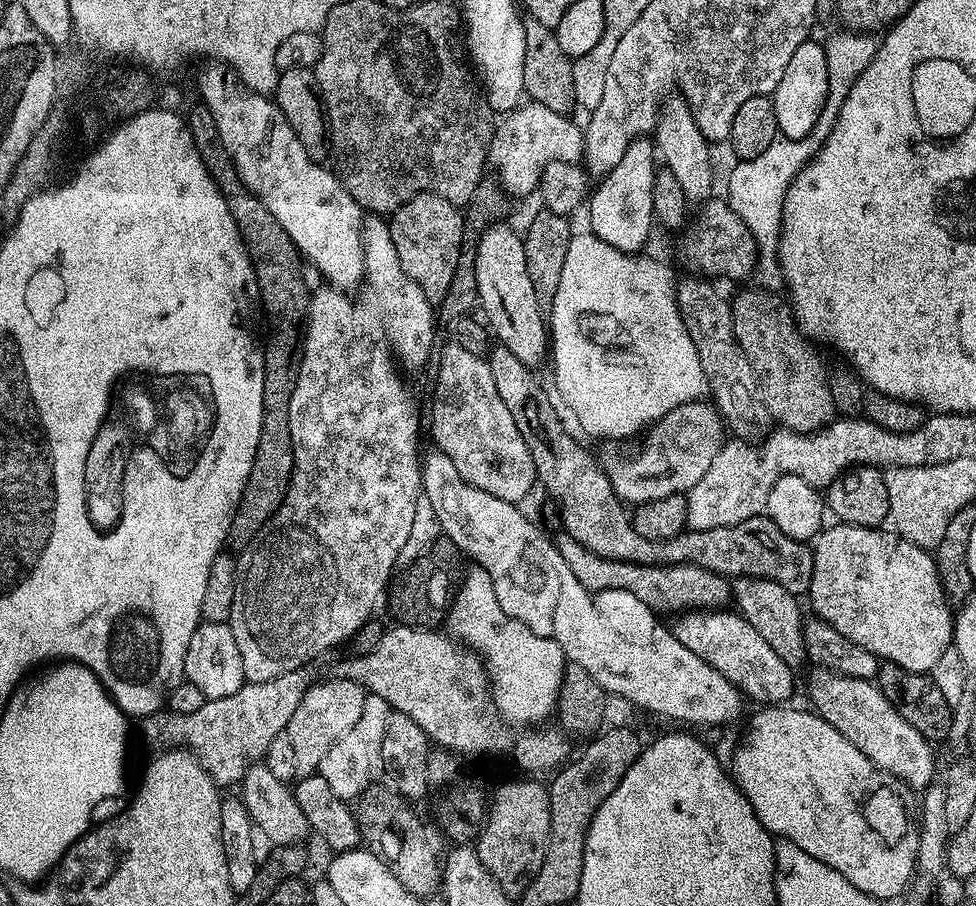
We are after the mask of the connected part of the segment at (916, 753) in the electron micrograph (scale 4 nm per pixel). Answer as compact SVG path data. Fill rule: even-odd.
M819 666L811 669L808 676L808 696L812 699L811 707L816 715L821 716L834 730L838 730L874 766L886 770L894 778L909 784L913 790L924 790L936 774L934 748L924 736L902 718L887 701L879 685L872 680L859 680L853 676L842 676L828 668Z

